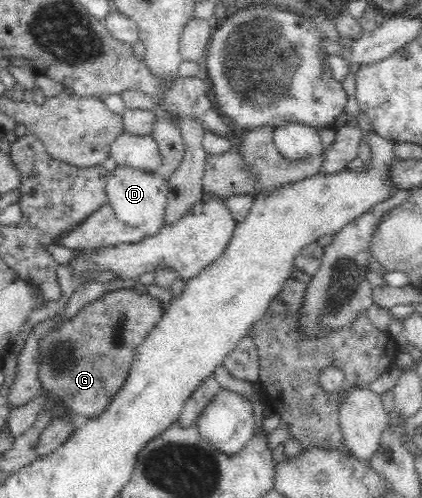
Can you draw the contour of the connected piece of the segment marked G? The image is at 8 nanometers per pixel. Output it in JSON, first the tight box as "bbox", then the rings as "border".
{"bbox":[34,288,162,419],"border":[[[132,288],[106,292],[102,297],[91,300],[70,318],[48,327],[38,337],[34,351],[38,385],[43,393],[59,401],[75,415],[86,415],[91,419],[100,417],[124,385],[137,349],[162,314],[161,304],[156,298],[148,293],[137,293]]]}

